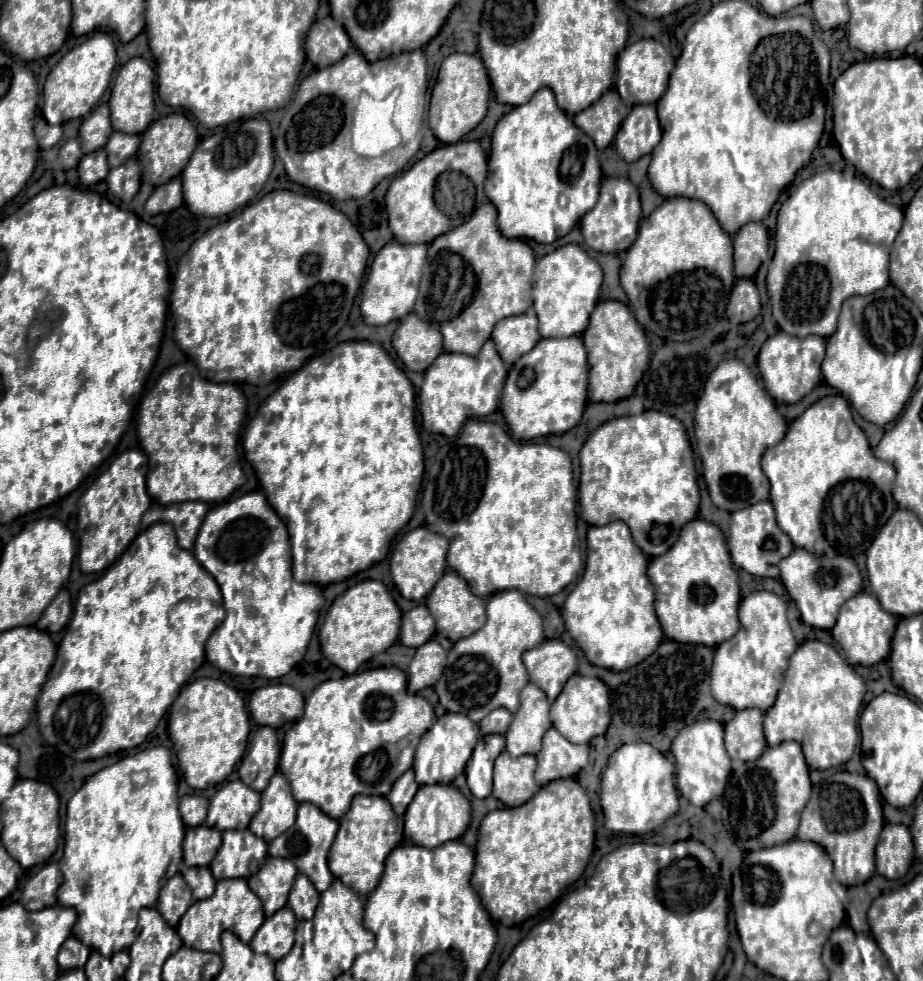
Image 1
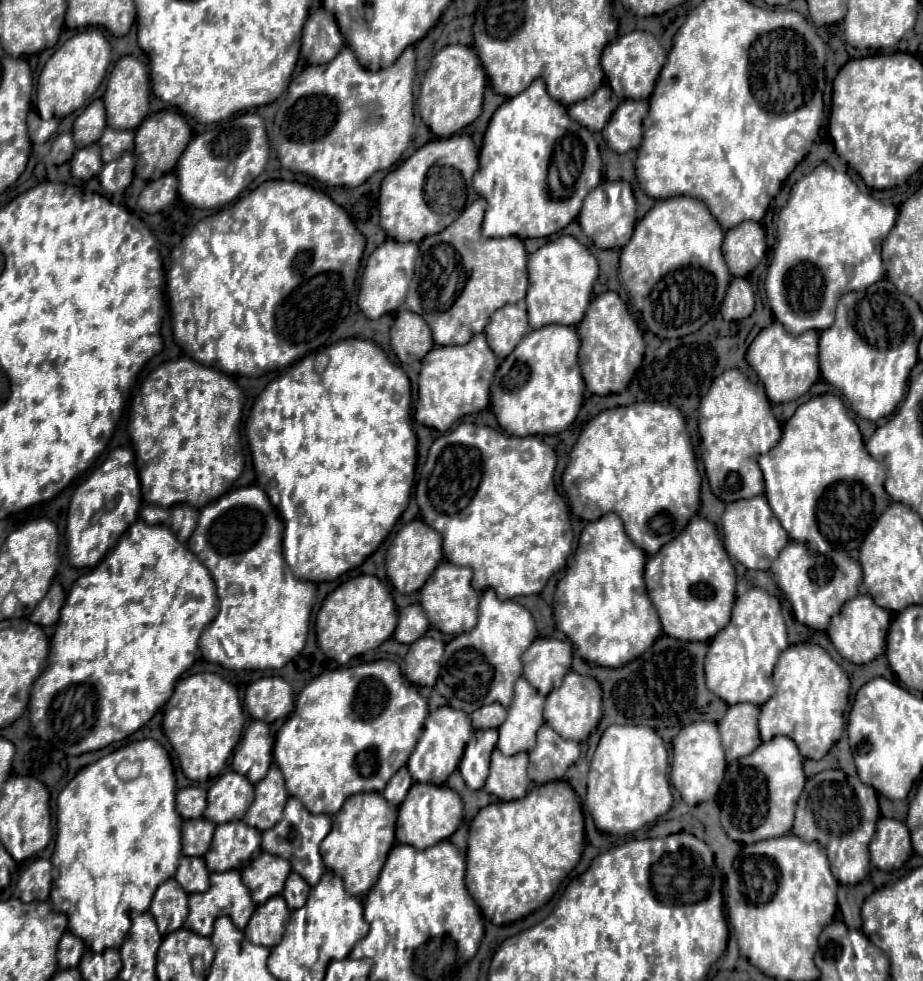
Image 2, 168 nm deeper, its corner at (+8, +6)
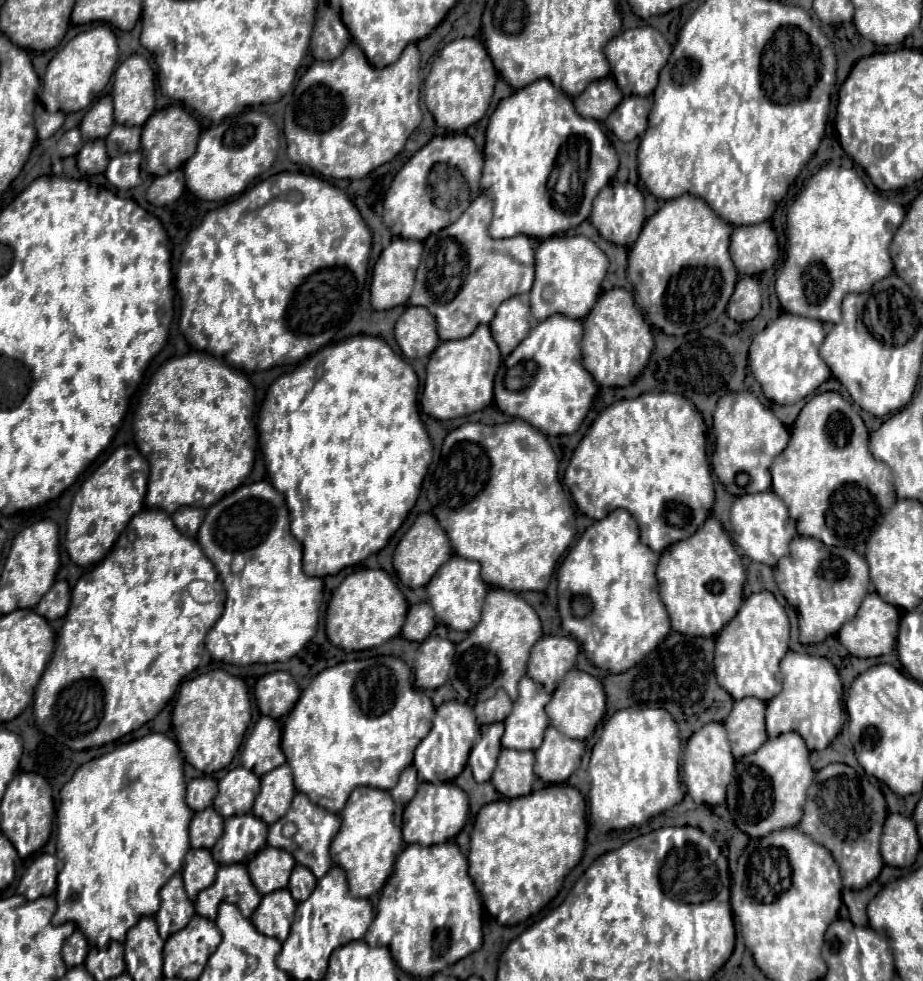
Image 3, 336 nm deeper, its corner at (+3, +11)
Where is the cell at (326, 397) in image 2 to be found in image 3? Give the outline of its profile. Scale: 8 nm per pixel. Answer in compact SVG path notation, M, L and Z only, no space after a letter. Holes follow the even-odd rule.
M354 335L354 337L348 337L346 341L322 347L318 353L314 353L306 361L302 361L294 371L282 375L280 379L276 379L270 385L266 399L262 403L262 409L260 409L260 417L258 417L260 445L262 445L262 453L266 459L266 469L268 469L268 477L272 481L272 485L286 497L286 505L290 511L290 530L302 545L302 551L304 551L302 565L308 575L316 575L316 577L336 575L344 567L358 565L368 555L382 551L386 547L388 539L400 529L400 525L408 517L410 509L416 505L428 465L432 463L432 443L430 443L426 427L422 425L422 419L420 419L418 397L418 377L414 373L412 365L406 363L402 357L398 357L384 339L372 337L372 335Z

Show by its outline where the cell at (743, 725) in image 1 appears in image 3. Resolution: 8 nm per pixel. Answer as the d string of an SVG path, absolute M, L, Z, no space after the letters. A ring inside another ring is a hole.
M744 697L734 703L724 727L728 731L728 739L732 743L732 753L736 759L754 753L768 739L764 727L764 711L766 703L756 697Z

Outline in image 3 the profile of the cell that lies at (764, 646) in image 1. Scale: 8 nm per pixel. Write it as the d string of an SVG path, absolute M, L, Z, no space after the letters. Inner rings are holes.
M770 591L752 593L744 599L736 617L722 629L716 639L714 671L720 687L724 687L734 699L756 697L770 701L782 691L778 663L788 651L790 623L784 607Z

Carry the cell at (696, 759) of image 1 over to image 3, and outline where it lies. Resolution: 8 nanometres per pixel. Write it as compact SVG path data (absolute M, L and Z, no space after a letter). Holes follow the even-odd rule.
M706 723L700 731L696 731L688 743L684 753L684 765L682 765L682 779L688 787L690 797L694 803L704 805L720 805L726 799L726 787L732 781L734 775L734 757L730 753L730 741L726 737L726 729L722 723Z

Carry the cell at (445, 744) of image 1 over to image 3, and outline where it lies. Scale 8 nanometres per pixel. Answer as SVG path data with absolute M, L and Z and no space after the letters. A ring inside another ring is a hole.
M446 701L436 708L436 717L432 731L428 737L420 741L414 753L414 767L418 769L418 779L428 781L428 783L448 783L454 781L470 755L470 749L474 745L474 739L480 734L480 727L476 723L474 711L460 701Z

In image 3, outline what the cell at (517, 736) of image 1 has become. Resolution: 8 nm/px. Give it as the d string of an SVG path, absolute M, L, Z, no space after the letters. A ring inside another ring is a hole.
M522 677L518 689L520 697L514 701L514 709L504 721L506 731L502 745L506 749L534 751L540 747L544 731L548 727L548 715L544 707L550 701L550 693L546 693L542 685L538 685L530 677Z

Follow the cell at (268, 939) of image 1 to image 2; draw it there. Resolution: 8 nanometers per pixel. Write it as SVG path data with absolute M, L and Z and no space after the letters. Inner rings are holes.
M281 896L271 898L263 906L257 906L249 924L245 926L245 938L253 944L261 944L267 948L277 946L285 934L285 924L289 918L289 908Z

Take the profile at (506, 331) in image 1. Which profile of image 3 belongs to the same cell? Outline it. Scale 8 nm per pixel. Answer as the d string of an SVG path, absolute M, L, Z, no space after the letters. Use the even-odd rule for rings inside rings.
M510 297L498 307L496 317L490 323L490 331L500 347L502 357L508 357L514 347L528 335L528 313L530 307L522 303L520 297Z

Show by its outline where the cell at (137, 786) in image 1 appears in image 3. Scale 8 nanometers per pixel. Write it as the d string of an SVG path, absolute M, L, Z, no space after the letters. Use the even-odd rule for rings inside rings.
M150 733L119 745L88 763L60 789L60 805L56 813L56 857L64 861L58 873L56 901L58 909L52 917L54 925L72 921L90 945L104 949L110 941L124 941L130 927L142 917L156 915L160 907L160 889L182 869L184 855L190 849L188 825L194 811L186 805L184 759L178 743L164 733Z

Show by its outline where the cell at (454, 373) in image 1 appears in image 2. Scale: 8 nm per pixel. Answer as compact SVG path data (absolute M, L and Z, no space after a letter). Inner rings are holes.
M475 334L471 338L471 342L463 344L463 346L435 346L423 358L423 366L419 372L419 398L417 398L417 406L415 406L415 422L425 424L439 432L447 432L463 416L481 412L489 404L489 388L491 388L497 368L499 368L499 362L497 362L495 354L491 352L491 348L487 346L485 334Z

